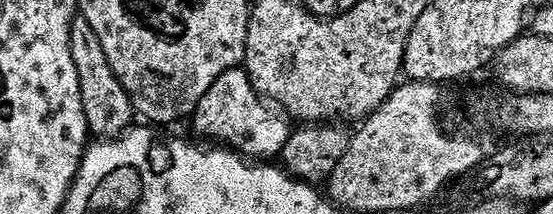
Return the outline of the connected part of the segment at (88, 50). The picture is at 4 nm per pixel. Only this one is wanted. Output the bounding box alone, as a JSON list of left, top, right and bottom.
[71,18,135,137]

